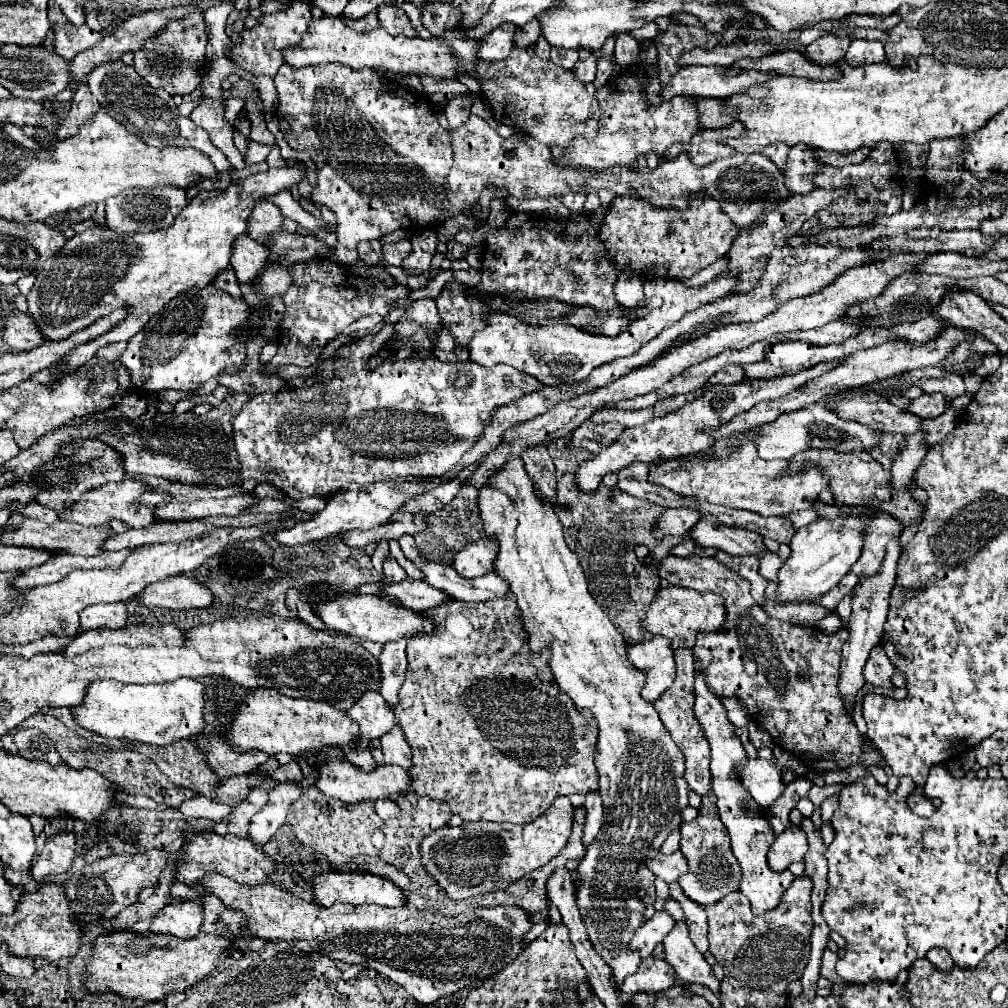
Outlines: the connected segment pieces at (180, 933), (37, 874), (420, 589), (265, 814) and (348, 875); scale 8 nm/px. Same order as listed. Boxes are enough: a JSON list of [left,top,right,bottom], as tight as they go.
[[152,901,202,939],[32,831,76,883],[376,579,448,613],[248,783,302,847],[312,871,404,907]]

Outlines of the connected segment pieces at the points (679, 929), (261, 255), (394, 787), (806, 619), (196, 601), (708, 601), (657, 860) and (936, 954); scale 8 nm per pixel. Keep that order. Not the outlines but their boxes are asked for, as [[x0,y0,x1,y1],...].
[[664,897,720,995],[232,235,268,283],[316,759,410,803],[764,601,828,627],[138,577,214,609],[644,585,726,649],[646,851,688,883],[926,949,954,971]]

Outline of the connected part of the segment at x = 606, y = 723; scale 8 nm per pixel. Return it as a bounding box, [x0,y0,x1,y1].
[478,457,688,987]

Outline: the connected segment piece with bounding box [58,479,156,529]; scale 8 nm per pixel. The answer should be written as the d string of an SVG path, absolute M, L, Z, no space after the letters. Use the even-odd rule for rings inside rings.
M126 479L126 481L120 481L120 483L106 483L106 485L100 485L96 489L82 493L82 497L68 507L66 515L58 515L58 517L62 521L74 521L74 523L80 523L80 525L86 525L86 527L108 525L112 519L120 519L134 529L150 527L150 525L156 523L156 519L152 517L152 507L132 507L130 505L130 501L136 499L144 489L148 489L148 485L142 483L142 481L134 481L134 479Z

